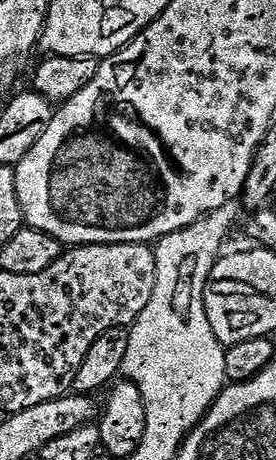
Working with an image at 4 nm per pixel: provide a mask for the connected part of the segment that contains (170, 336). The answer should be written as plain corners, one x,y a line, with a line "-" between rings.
161,251
155,257
155,269
151,297
125,339
118,376
137,385
146,414
169,417
177,413
177,423
189,433
187,423
196,427
227,385
224,373
227,347
219,344
213,334
200,292
198,295
184,288
182,267
167,263
166,253

